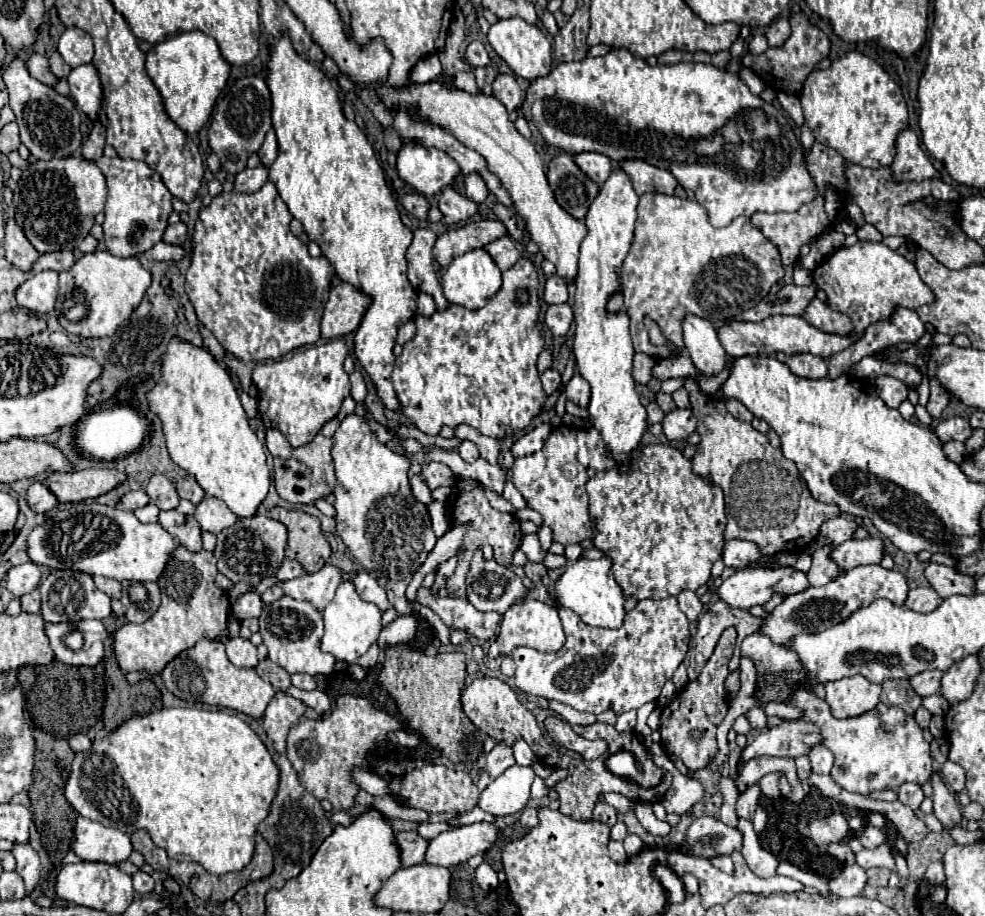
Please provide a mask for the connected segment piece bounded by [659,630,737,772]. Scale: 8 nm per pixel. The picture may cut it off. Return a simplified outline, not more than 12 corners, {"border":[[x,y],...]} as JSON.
{"border":[[735,630],[661,712],[661,746],[689,772],[717,754]]}

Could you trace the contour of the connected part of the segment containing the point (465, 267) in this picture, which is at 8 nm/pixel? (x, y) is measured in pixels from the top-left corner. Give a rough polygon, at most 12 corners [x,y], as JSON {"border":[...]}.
{"border":[[483,248],[449,264],[449,304],[483,308],[501,288],[501,270]]}

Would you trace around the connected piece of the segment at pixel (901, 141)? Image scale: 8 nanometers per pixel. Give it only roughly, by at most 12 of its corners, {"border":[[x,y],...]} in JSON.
{"border":[[911,128],[899,132],[895,180],[935,178],[927,154]]}

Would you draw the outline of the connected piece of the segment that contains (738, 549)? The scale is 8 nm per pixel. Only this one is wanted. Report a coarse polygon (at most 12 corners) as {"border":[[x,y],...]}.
{"border":[[725,542],[725,566],[745,568],[761,552],[753,542]]}

